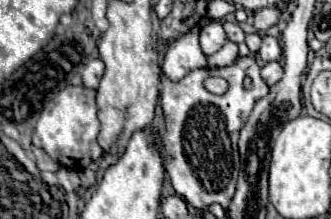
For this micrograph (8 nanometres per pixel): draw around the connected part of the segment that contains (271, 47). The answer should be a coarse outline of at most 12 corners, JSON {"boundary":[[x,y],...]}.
{"boundary":[[263,37],[259,57],[277,61],[281,45],[275,37]]}

